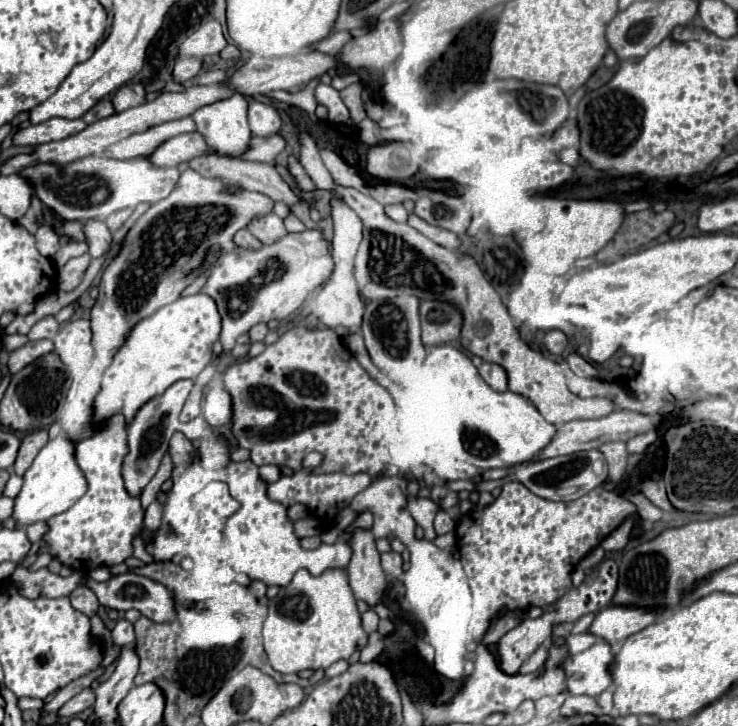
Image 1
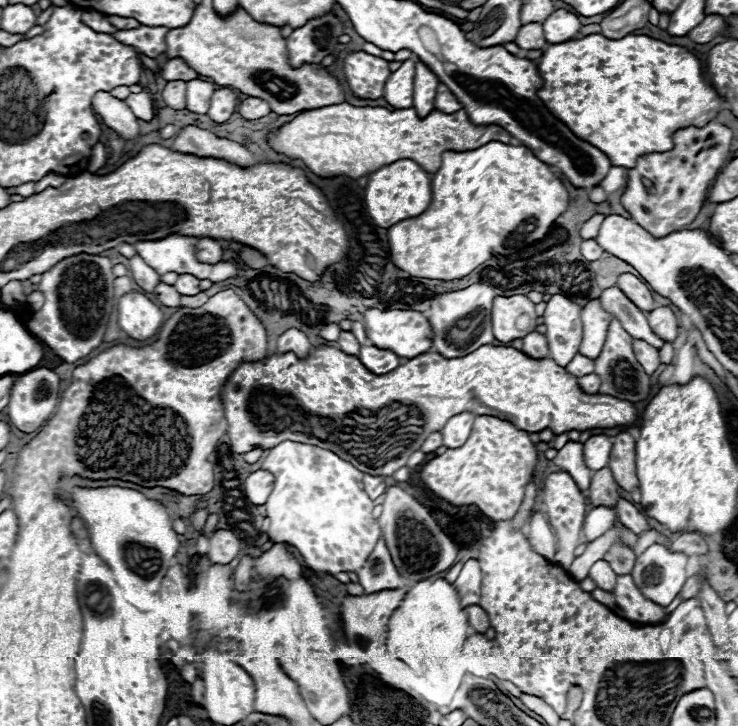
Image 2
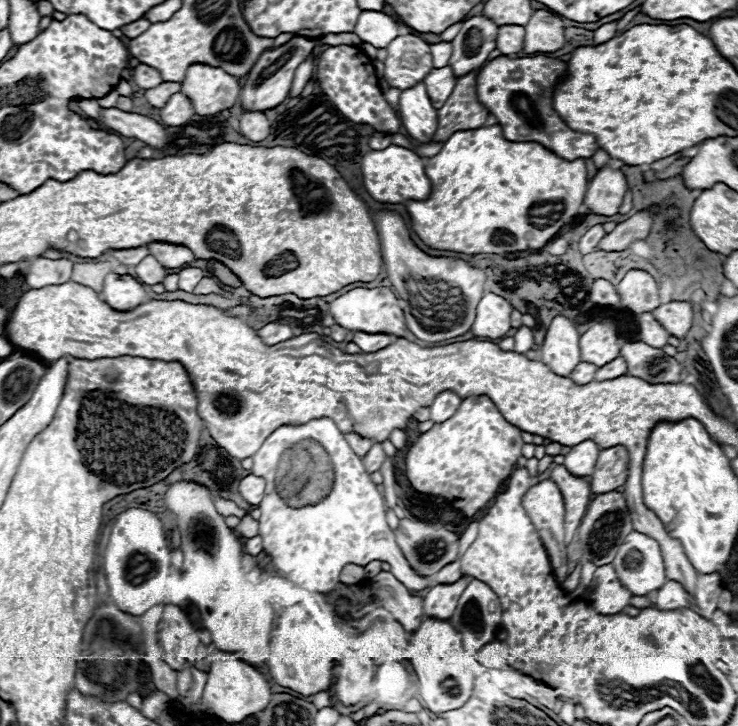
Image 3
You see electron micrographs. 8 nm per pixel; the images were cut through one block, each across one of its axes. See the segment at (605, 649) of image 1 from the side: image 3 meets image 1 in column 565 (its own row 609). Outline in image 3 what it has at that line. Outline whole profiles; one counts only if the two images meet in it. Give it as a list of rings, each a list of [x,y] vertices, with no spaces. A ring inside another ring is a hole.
[[[668,580],[658,592],[656,592],[656,608],[658,610],[674,610],[674,608],[690,608],[686,590],[682,588],[680,582]]]

